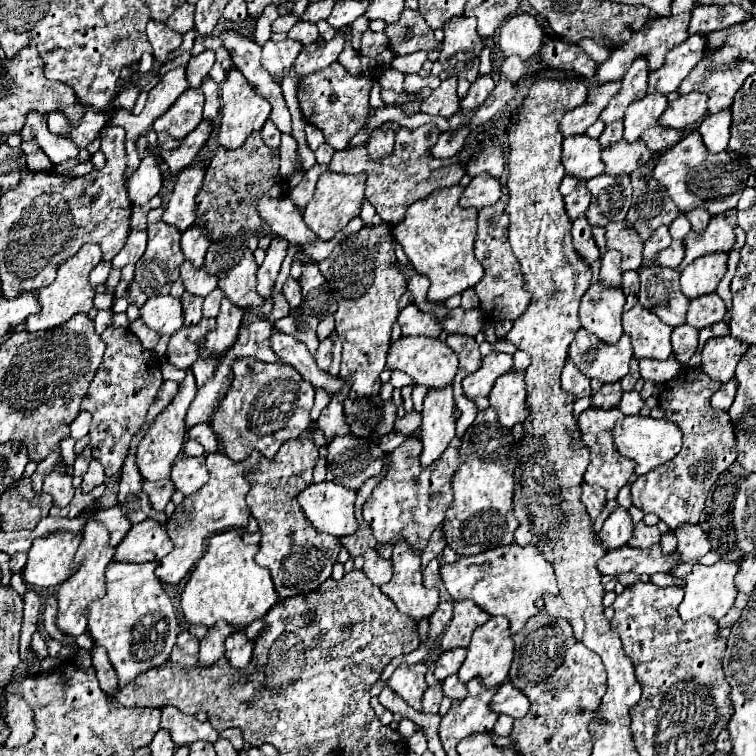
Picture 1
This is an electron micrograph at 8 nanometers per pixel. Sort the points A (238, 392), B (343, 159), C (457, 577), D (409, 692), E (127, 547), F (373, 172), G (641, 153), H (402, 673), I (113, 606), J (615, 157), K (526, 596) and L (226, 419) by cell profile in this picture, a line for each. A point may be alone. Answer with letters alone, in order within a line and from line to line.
A L
B F
C K
D H
E
G J
I

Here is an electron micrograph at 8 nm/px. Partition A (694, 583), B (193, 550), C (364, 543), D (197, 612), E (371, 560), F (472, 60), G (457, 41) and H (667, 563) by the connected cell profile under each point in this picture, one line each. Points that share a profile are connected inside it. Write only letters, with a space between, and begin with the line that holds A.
A
B
C
D
E
F G
H

